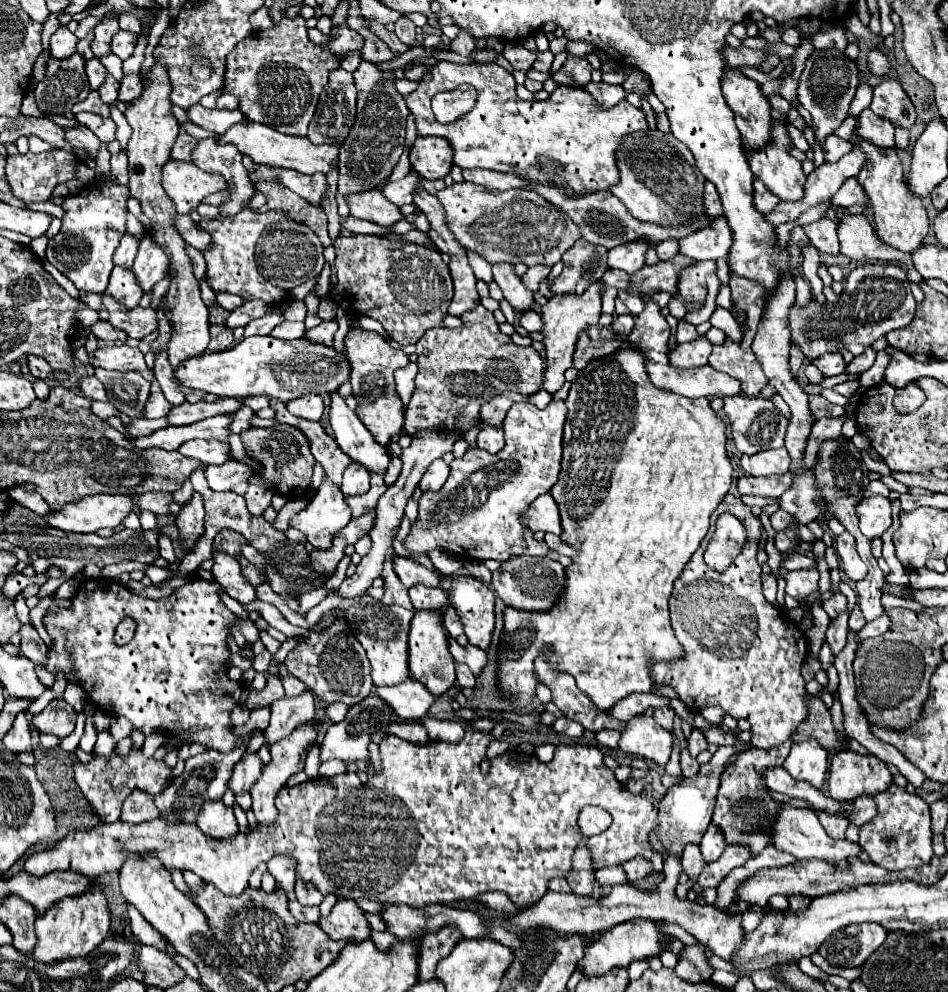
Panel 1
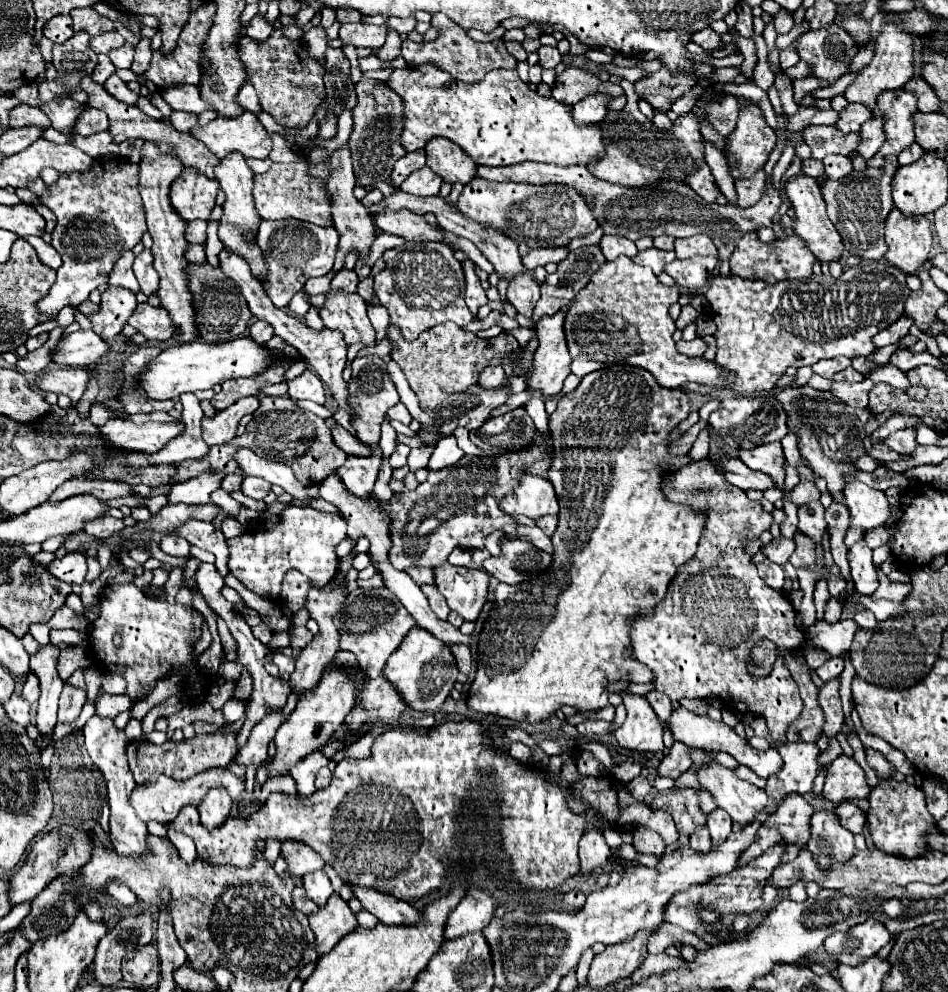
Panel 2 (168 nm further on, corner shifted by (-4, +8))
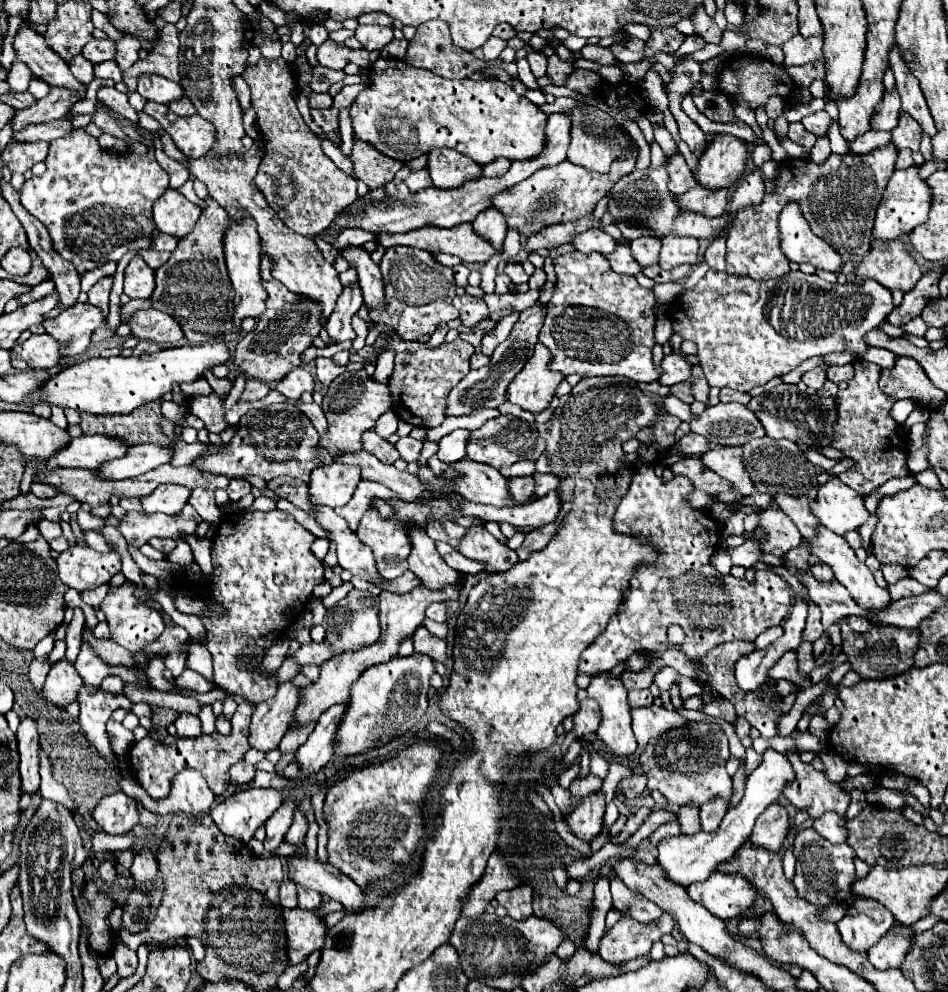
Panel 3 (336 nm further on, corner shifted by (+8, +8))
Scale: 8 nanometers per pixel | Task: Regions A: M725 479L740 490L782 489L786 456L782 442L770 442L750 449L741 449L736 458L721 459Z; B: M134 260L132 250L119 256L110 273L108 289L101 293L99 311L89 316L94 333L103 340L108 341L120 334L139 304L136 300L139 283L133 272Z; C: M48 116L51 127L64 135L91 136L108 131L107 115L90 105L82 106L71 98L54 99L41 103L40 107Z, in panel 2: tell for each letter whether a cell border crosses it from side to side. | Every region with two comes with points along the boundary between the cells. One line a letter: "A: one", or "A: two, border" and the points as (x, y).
A: two, border (738, 456), (750, 468), (766, 473), (775, 486)
B: two, border (108, 285), (122, 286), (131, 289), (135, 293)
C: two, border (87, 106), (74, 123), (72, 134)

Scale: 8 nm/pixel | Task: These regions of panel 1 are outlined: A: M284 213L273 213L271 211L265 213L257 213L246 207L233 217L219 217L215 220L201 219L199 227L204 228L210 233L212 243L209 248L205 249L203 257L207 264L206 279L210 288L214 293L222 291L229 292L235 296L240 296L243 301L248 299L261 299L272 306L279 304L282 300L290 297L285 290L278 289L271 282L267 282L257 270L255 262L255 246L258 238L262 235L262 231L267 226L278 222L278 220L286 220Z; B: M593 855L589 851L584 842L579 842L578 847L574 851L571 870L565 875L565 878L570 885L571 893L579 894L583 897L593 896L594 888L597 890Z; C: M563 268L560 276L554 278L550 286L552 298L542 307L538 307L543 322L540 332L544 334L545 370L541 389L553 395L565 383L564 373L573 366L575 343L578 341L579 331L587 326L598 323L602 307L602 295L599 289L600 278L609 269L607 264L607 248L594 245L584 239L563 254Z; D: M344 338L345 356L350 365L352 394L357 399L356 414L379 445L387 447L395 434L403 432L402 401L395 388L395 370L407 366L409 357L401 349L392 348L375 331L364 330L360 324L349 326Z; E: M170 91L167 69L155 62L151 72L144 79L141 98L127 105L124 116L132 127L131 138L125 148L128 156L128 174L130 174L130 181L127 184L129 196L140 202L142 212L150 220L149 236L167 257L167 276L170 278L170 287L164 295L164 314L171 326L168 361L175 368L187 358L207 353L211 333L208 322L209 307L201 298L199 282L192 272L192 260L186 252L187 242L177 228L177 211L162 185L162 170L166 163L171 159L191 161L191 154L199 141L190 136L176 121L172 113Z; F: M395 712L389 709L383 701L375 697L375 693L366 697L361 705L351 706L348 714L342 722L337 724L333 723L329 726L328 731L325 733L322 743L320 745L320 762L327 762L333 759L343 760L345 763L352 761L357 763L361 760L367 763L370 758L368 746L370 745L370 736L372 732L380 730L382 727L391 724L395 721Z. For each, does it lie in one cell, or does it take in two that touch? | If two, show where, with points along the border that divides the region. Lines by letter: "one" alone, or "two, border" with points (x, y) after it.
A: one
B: one
C: two, border (598, 282), (596, 281), (591, 284), (581, 294), (565, 293), (553, 297)
D: one
E: two, border (181, 128), (174, 140), (170, 153), (171, 158)
F: one

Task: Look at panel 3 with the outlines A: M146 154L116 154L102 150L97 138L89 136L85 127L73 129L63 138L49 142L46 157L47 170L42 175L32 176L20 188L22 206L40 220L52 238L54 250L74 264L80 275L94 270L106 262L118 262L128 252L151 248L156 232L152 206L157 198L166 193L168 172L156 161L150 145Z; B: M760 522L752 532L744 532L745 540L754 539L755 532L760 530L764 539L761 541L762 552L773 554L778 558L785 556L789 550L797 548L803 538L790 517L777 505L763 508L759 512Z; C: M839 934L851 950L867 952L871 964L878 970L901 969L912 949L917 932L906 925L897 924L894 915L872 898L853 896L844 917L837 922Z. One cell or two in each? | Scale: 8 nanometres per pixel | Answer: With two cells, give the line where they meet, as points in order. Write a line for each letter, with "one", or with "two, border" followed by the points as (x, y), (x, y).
A: one
B: one
C: two, border (896, 924), (881, 938), (866, 951)

